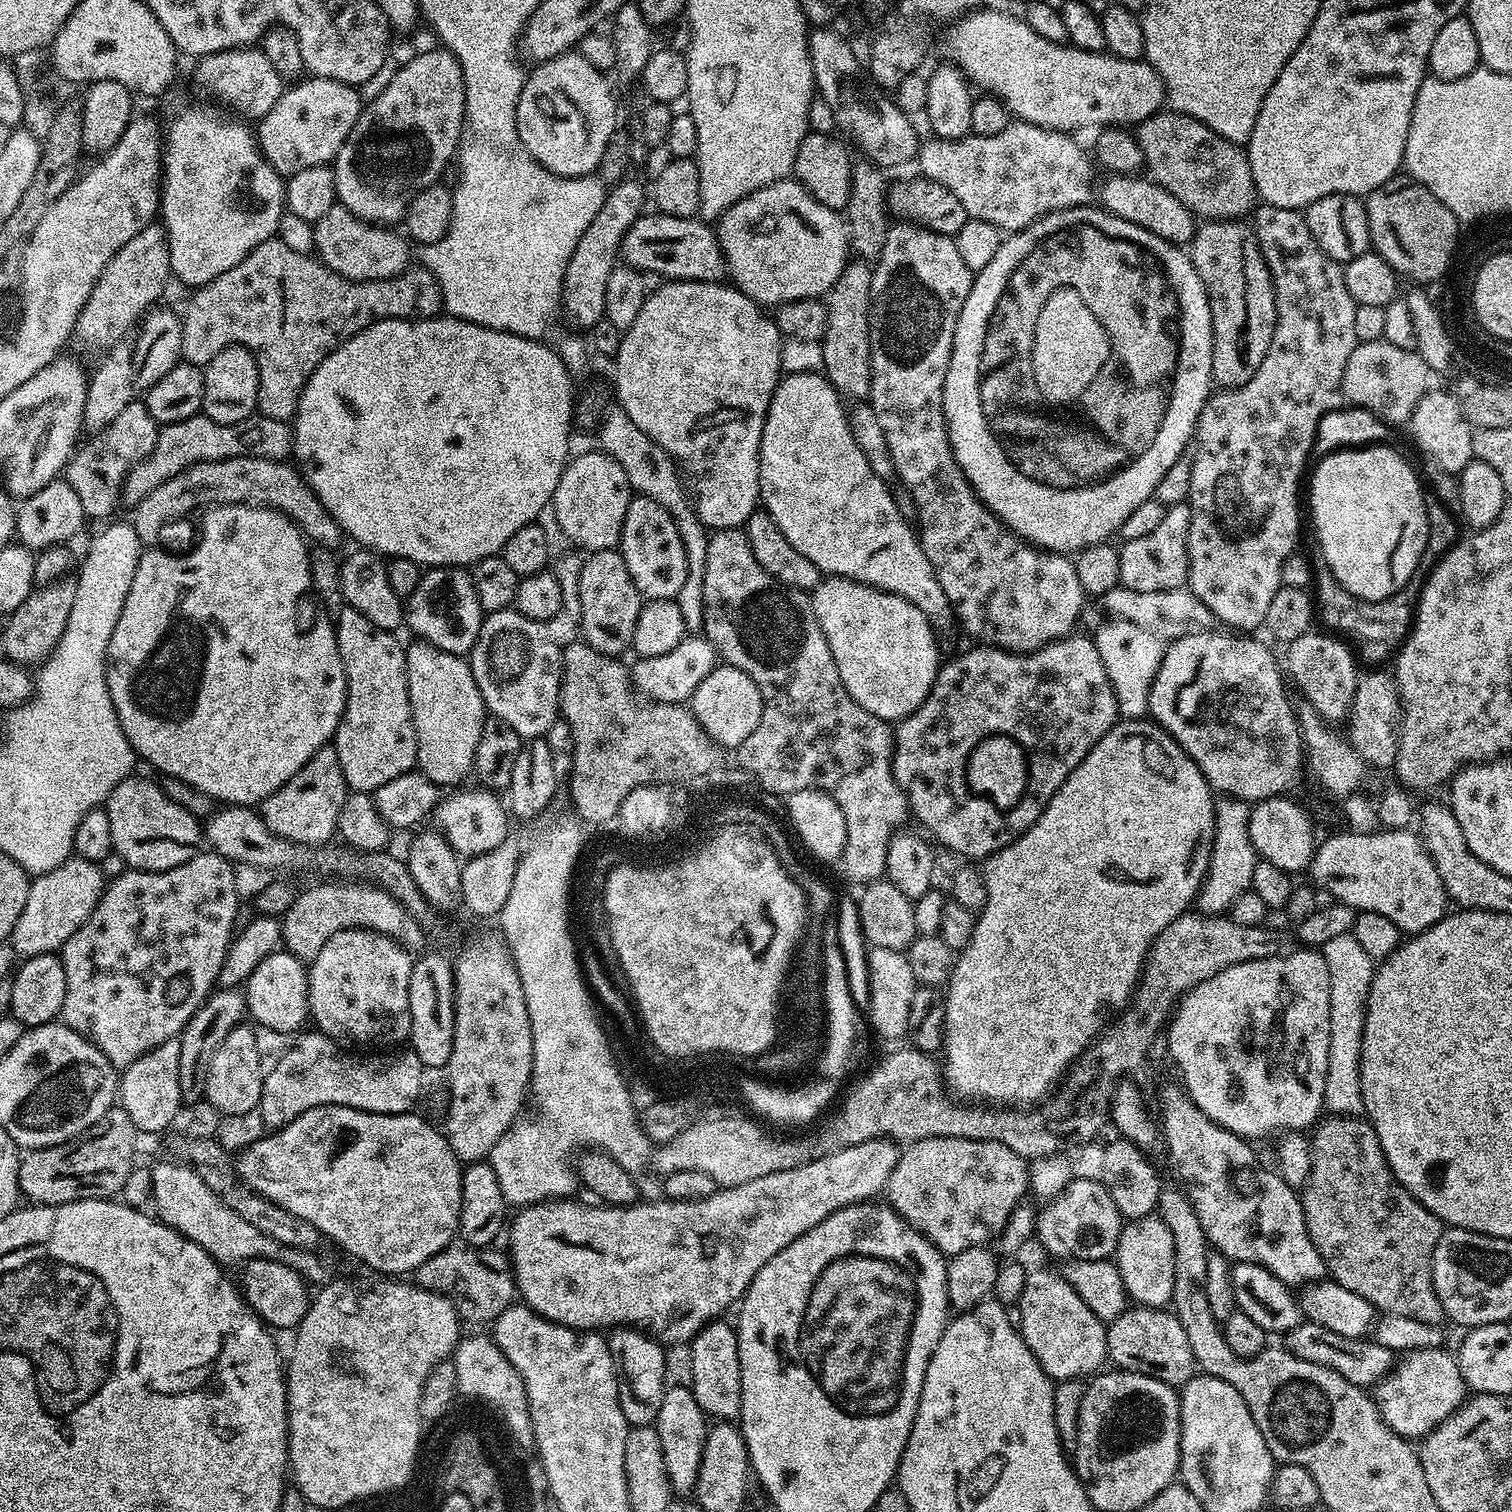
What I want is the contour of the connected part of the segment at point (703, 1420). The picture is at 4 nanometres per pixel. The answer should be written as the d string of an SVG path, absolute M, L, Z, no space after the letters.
M669 1385L665 1389L654 1427L658 1438L661 1439L666 1474L673 1493L678 1496L686 1493L689 1495L696 1487L709 1425L708 1418L687 1385Z

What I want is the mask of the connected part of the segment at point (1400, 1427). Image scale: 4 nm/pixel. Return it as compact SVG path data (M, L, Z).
M1439 1347L1405 1352L1395 1361L1392 1371L1375 1385L1374 1399L1381 1418L1388 1423L1390 1430L1409 1442L1430 1435L1466 1399L1464 1379L1460 1367L1456 1365L1455 1355L1444 1351L1443 1347Z

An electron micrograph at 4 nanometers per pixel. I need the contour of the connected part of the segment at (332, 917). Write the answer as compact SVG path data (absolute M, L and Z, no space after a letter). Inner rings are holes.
M338 882L342 884L316 884L313 888L303 889L296 901L280 920L280 939L283 947L300 960L311 962L338 934L347 928L369 928L397 940L403 948L416 954L425 947L426 929L407 912L402 901L396 901L388 891L373 883ZM420 948L420 949L419 949Z

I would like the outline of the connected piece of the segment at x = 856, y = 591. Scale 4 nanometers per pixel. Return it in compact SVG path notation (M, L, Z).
M841 576L821 579L820 585L813 588L810 595L814 618L818 618L822 634L826 634L826 646L830 646L830 654L834 654L838 678L842 678L842 686L846 686L850 698L854 698L854 702L858 702L862 710L874 714L880 720L899 722L914 714L914 710L918 710L922 702L926 702L934 686L936 671L942 663L940 648L936 645L937 633L926 614L922 614L922 610L918 610L914 602L898 598L898 594L890 594L880 588Z

